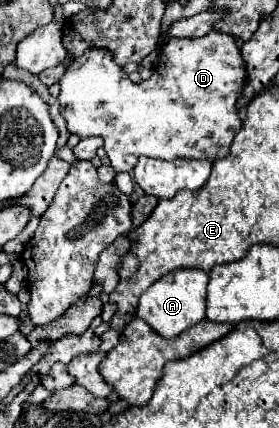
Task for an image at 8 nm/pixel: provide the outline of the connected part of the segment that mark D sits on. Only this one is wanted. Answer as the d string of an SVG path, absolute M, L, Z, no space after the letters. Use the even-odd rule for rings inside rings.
M211 30L201 38L169 40L161 48L159 60L153 66L153 76L139 84L133 84L123 72L123 68L113 62L111 52L107 52L105 48L91 48L67 66L65 74L59 80L61 92L57 100L61 106L61 114L67 120L69 132L77 134L79 138L101 136L105 142L105 152L111 160L111 168L119 174L131 172L139 156L159 160L215 160L217 156L225 156L229 152L231 140L235 138L235 132L241 128L241 118L235 108L235 102L243 92L245 76L245 62L239 54L239 48L235 46L235 40L223 32ZM129 86L135 86L135 98L127 96Z

